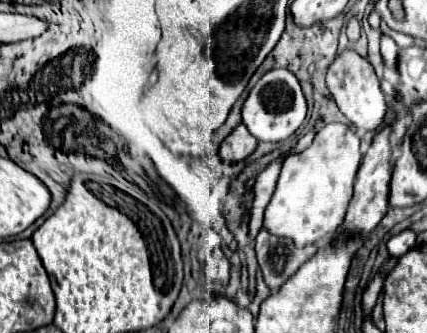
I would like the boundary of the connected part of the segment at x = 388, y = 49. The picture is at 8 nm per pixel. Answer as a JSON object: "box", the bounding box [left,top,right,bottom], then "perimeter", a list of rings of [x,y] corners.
{"box":[381,36,399,72],"perimeter":[[[381,36],[381,56],[387,68],[391,68],[393,72],[397,72],[397,56],[399,56],[399,48],[397,44],[389,38],[389,36]]]}

